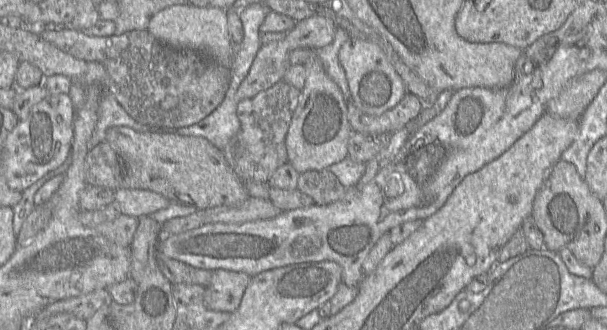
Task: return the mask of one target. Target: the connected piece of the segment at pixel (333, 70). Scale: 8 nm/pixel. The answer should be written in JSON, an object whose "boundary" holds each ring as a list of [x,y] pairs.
{"boundary":[[[337,27],[333,41],[316,50],[327,75],[338,85],[346,105],[350,100],[350,90],[345,71],[339,62],[339,50],[344,42],[350,39],[349,34],[342,28]]]}

